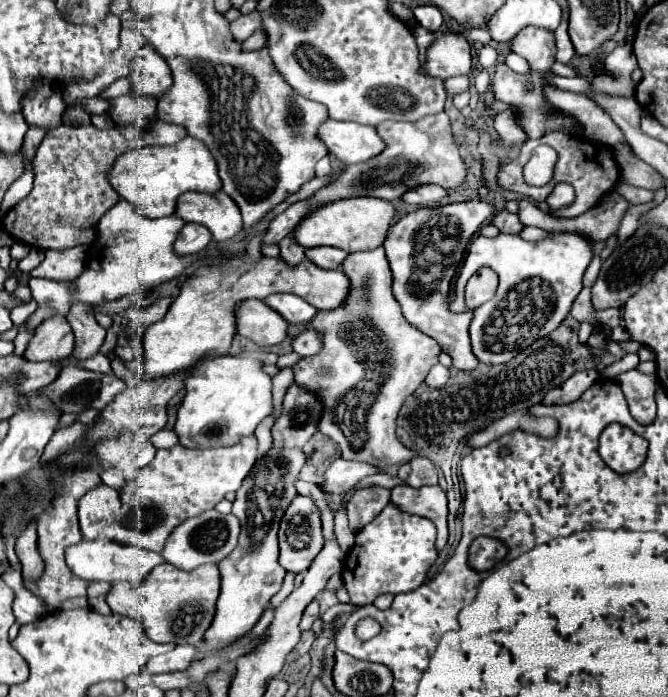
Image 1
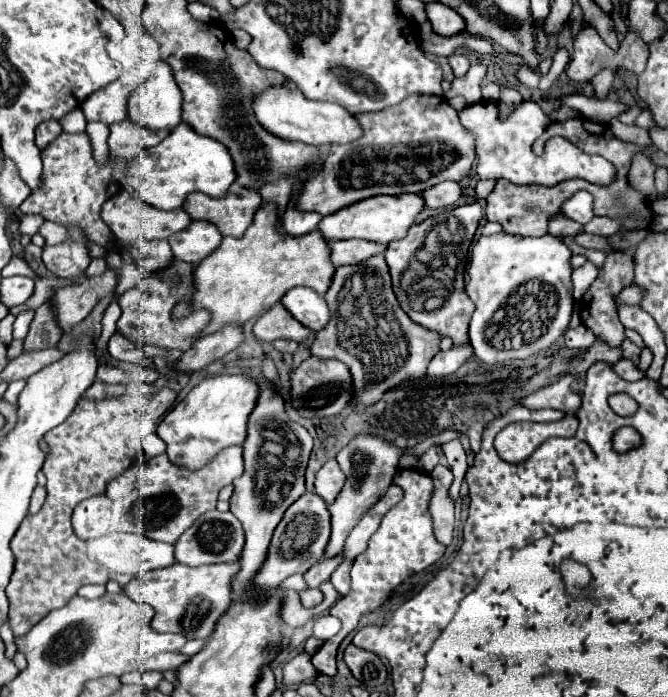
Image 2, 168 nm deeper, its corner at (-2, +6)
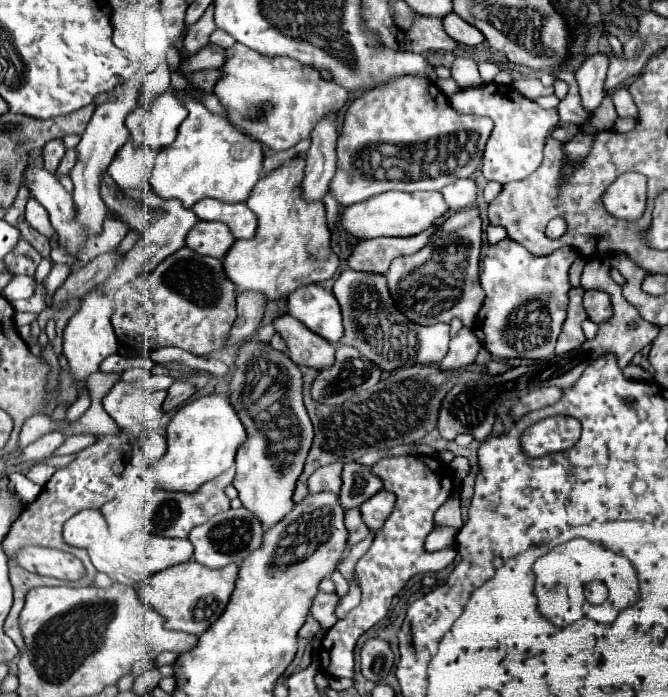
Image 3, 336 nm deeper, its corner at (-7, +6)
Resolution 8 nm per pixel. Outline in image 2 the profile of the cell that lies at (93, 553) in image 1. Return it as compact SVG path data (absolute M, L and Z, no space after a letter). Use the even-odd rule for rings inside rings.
M117 532L117 534L109 534L109 536L101 536L97 540L89 540L87 542L87 556L95 562L99 562L101 566L117 572L117 574L145 574L149 570L155 568L165 568L175 564L175 556L173 556L173 546L165 544L165 542L155 542L155 540L147 540L145 536L139 534L131 534L131 532Z

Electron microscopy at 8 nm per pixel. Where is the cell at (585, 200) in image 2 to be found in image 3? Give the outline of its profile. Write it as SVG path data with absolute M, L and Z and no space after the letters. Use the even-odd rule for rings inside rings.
M634 172L616 178L602 194L604 208L620 220L638 220L646 210L646 178Z

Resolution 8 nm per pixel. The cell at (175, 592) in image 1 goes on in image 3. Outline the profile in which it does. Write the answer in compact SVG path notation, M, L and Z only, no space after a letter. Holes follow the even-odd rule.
M186 562L152 574L146 582L138 584L138 594L146 604L150 604L164 616L166 620L164 628L200 636L222 616L234 590L236 576L238 576L236 564L228 564L224 568L214 570L196 562Z

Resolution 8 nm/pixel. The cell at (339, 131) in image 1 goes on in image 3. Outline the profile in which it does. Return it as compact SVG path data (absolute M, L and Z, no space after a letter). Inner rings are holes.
M234 44L226 52L222 66L226 74L214 88L234 126L250 132L272 150L288 150L300 140L312 138L314 126L328 114L340 112L348 104L348 92L320 76L320 72L296 64L288 58L260 56L258 52Z

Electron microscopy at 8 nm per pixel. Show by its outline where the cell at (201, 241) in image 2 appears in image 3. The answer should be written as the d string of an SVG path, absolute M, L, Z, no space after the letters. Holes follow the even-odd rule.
M198 222L186 236L186 246L192 252L212 256L212 258L222 258L224 252L232 246L236 238L232 236L230 228L222 222Z

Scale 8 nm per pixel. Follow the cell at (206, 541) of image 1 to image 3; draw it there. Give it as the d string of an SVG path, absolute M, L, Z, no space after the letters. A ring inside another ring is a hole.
M230 508L226 512L212 516L208 522L196 526L190 532L188 540L194 546L194 560L196 562L200 562L208 568L222 568L232 562L242 564L250 552L260 548L262 536L264 536L264 528L262 528L260 520L256 520L256 516L252 516L252 512L248 512L246 508L238 508L238 510Z

